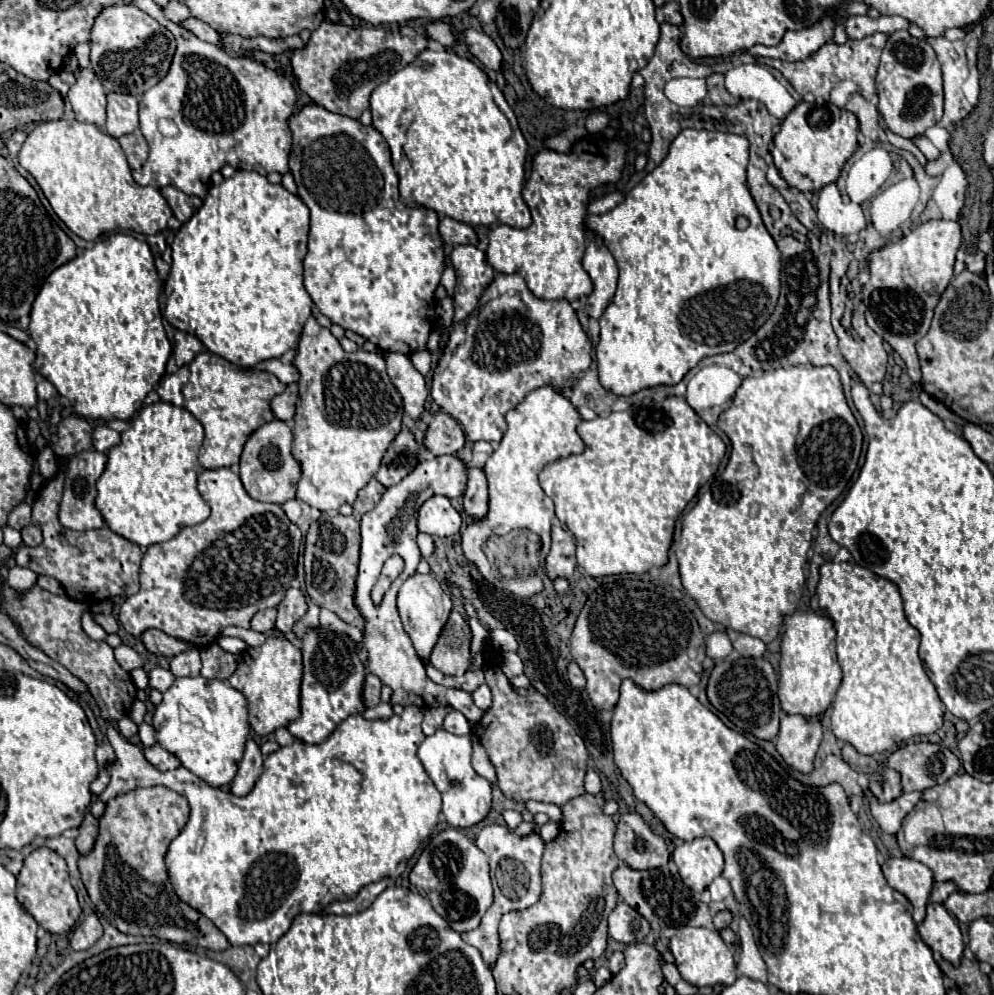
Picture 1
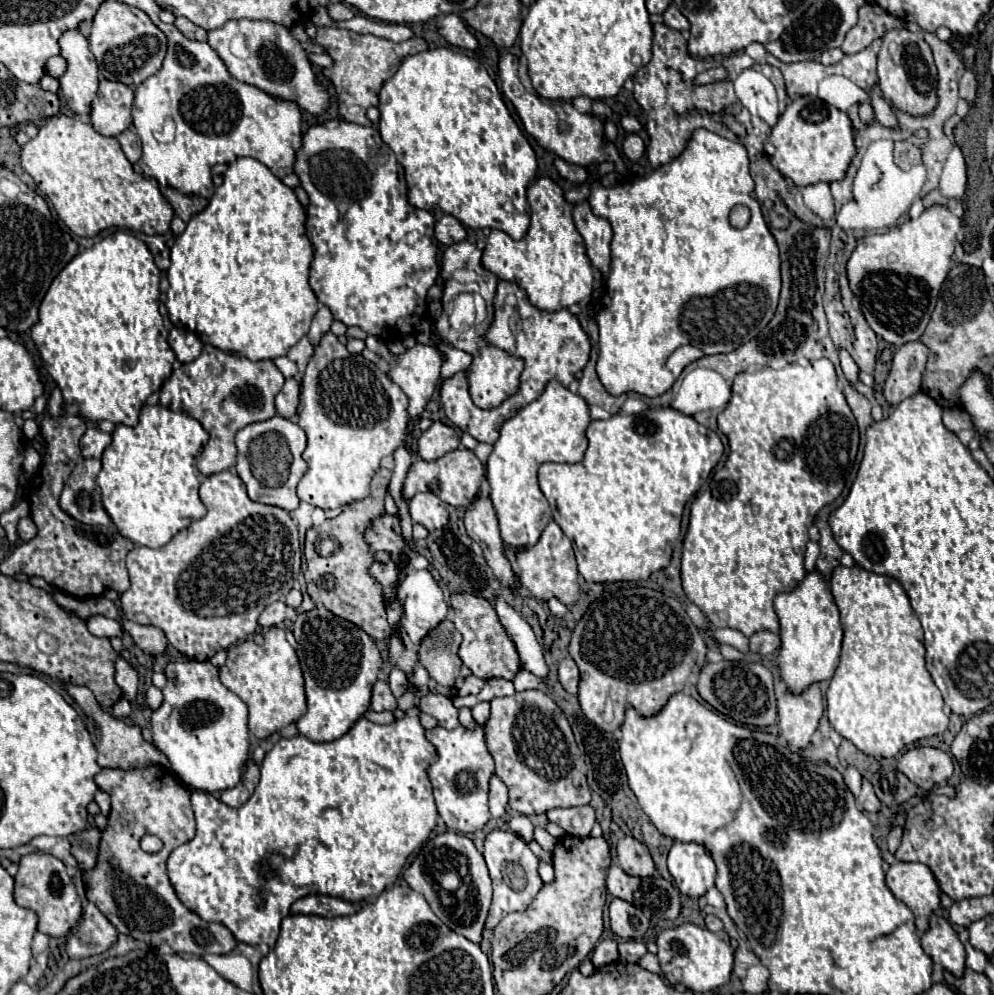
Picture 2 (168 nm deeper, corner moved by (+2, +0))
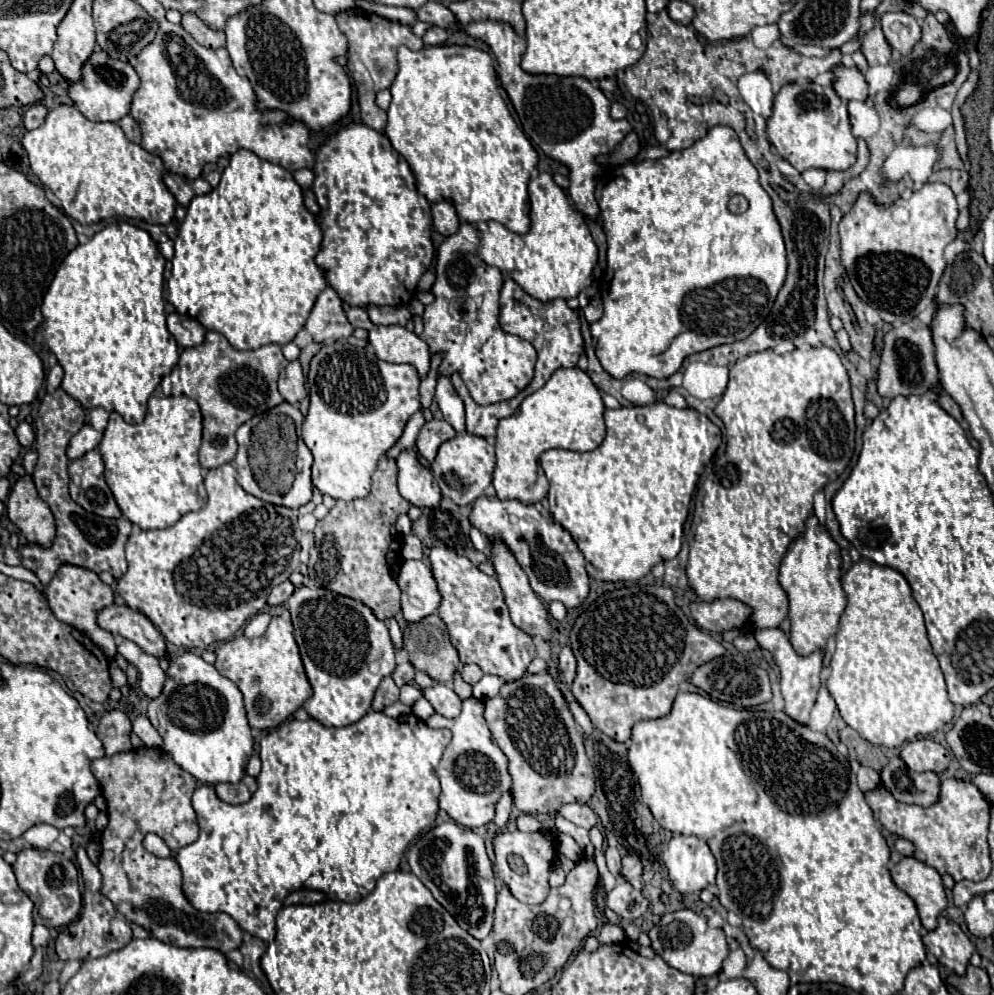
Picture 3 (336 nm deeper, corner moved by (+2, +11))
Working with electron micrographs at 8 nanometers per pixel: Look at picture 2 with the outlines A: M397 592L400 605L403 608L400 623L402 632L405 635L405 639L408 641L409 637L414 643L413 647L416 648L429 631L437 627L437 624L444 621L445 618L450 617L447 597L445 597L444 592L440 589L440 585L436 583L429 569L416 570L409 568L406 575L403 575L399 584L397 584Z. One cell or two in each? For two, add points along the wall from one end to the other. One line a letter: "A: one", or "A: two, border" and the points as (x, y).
A: one

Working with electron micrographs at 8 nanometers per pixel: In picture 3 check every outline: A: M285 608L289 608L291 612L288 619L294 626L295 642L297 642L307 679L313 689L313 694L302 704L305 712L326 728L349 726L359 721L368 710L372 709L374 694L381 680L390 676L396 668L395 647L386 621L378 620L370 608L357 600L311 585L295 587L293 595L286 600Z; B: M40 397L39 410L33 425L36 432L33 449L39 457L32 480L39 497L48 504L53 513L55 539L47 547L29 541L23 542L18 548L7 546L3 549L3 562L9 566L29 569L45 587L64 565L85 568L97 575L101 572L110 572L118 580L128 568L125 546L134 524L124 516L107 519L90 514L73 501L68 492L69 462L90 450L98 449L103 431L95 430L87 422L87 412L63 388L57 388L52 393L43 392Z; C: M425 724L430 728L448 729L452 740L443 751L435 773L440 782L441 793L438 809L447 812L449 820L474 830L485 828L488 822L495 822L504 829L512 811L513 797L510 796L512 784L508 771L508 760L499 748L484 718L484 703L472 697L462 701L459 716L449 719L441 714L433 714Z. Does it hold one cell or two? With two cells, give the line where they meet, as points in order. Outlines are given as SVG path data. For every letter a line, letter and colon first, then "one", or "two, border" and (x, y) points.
A: one
B: two, border (87, 422), (68, 441), (66, 455), (69, 461)
C: two, border (508, 792), (505, 791), (496, 801), (493, 820)

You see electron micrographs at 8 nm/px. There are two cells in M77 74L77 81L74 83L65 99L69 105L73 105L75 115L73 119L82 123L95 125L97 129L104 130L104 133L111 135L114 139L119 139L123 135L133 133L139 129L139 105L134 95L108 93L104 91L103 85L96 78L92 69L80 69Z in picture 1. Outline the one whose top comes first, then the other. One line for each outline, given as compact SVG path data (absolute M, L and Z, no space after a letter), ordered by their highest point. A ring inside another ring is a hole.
M80 69L77 81L74 83L65 99L73 105L75 115L73 119L82 123L95 125L97 129L104 130L106 123L107 94L103 85L96 78L92 69Z
M108 93L104 133L119 139L139 129L139 105L134 95Z

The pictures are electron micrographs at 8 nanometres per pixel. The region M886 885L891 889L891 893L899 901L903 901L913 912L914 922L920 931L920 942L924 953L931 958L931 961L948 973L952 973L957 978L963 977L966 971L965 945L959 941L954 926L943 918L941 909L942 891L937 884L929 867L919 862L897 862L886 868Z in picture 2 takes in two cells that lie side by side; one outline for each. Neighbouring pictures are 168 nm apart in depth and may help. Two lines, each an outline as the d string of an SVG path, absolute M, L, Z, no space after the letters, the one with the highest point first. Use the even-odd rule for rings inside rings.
M897 862L886 868L886 885L913 912L920 934L930 927L930 917L941 909L942 891L929 867L919 862Z
M937 912L930 917L930 927L920 936L920 942L933 964L960 978L966 971L966 949L957 934L954 926L943 918L941 912Z

